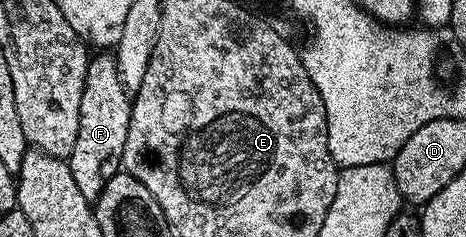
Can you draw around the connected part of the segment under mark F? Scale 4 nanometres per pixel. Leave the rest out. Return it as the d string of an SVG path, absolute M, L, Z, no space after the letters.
M100 51L88 62L86 79L82 87L82 107L80 108L80 118L78 119L78 139L74 139L74 151L67 157L70 167L70 175L74 175L74 183L78 183L78 191L82 191L84 198L89 203L95 203L102 195L102 187L114 175L121 172L124 164L124 148L126 147L126 135L130 127L132 118L132 101L124 84L118 79L118 67L116 58L111 52Z

